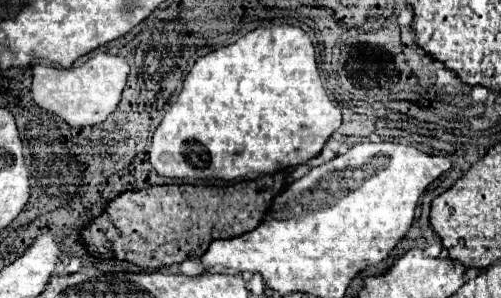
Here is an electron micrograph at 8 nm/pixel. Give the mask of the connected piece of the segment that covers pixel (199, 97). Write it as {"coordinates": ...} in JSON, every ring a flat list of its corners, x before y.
{"coordinates":[[280,24,256,28,234,44,196,60,178,100,154,132,150,164,160,176,180,180,234,180,250,172,274,174,318,156,326,140,342,124,340,108,328,98,316,68,314,46,306,32]]}

